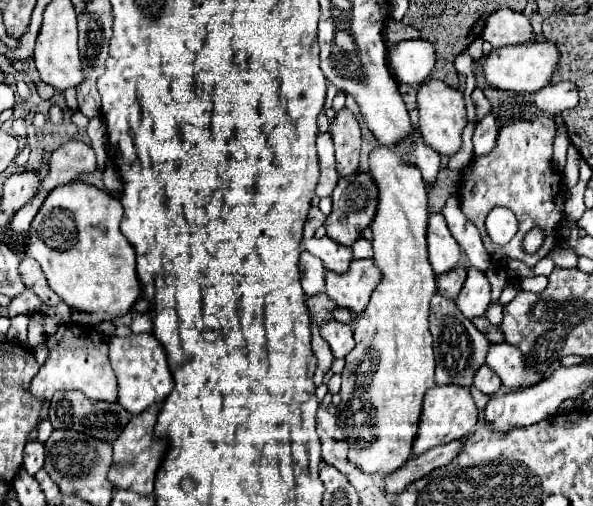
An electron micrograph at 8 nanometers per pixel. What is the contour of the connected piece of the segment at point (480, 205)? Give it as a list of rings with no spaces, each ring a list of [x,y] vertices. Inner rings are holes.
[[[540,115],[534,121],[514,121],[512,125],[500,129],[500,141],[496,143],[496,149],[492,149],[488,157],[476,157],[474,163],[468,169],[464,169],[466,189],[460,189],[462,195],[460,207],[466,213],[466,217],[478,227],[482,243],[494,263],[506,259],[518,259],[528,267],[534,267],[542,257],[548,255],[548,251],[562,245],[560,225],[564,225],[566,221],[564,203],[568,189],[562,183],[562,175],[552,165],[552,141],[556,135],[554,127],[556,127],[554,119],[548,115]],[[560,197],[562,197],[562,207],[558,207]],[[494,207],[506,207],[518,219],[518,233],[506,245],[492,243],[484,225],[486,215]],[[532,227],[542,227],[546,231],[546,239],[544,245],[534,255],[528,255],[522,249],[522,239]]]

